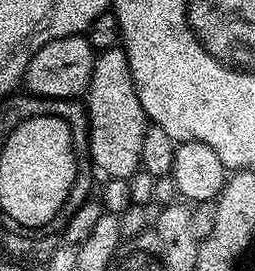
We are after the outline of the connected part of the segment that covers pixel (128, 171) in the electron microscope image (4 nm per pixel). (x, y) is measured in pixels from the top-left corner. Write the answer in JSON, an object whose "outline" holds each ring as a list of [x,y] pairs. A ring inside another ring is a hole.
{"outline":[[[123,48],[102,49],[95,54],[92,78],[86,90],[86,108],[89,127],[89,155],[93,165],[105,178],[132,178],[140,169],[142,139],[146,128],[144,102],[136,94],[132,82],[133,65]]]}

